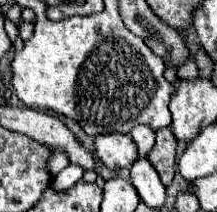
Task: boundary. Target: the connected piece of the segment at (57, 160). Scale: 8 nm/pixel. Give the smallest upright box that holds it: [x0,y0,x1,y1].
[48,152,70,176]

